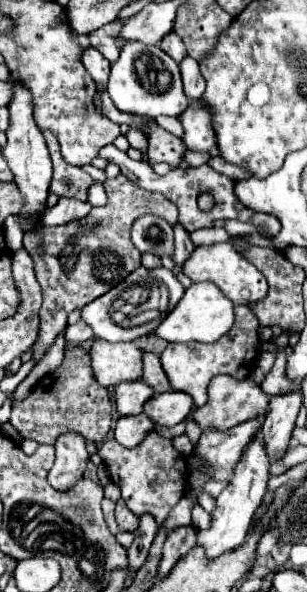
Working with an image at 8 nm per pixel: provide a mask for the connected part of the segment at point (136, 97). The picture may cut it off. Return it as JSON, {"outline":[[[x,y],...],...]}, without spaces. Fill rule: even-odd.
{"outline":[[[129,42],[121,48],[121,56],[115,64],[111,64],[111,76],[109,76],[109,84],[107,84],[107,92],[113,100],[113,104],[127,114],[137,114],[137,116],[149,116],[149,118],[157,118],[157,116],[179,116],[187,106],[189,106],[189,98],[183,92],[183,84],[181,84],[181,74],[179,74],[179,66],[177,62],[173,62],[171,56],[167,56],[159,46],[147,46],[147,44],[137,44],[137,42]],[[137,60],[141,60],[145,64],[147,72],[155,72],[157,80],[155,86],[147,88],[143,86],[137,68],[133,66]]]}

